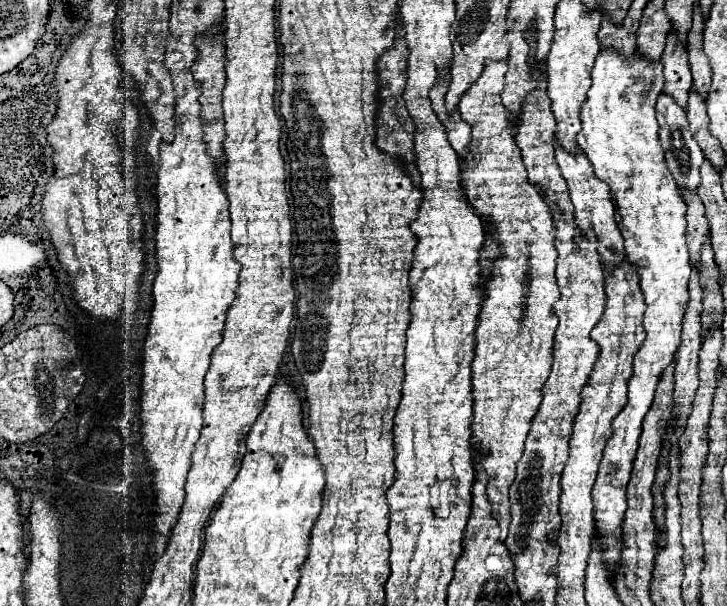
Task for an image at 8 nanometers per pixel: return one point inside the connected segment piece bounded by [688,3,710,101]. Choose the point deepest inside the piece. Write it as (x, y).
(699, 66)

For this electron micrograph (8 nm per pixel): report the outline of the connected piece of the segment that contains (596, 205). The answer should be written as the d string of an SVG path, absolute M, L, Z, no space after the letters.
M556 143L556 161L560 165L564 179L568 181L570 199L576 209L578 227L582 229L584 235L588 235L590 231L596 233L598 255L600 255L602 263L608 267L608 271L614 271L624 261L626 255L624 255L624 239L616 227L616 221L614 221L614 203L612 203L608 185L594 177L594 171L590 169L590 163L586 161L584 153L578 153L578 157L570 157L570 153L566 153L564 149L558 149L558 143Z

